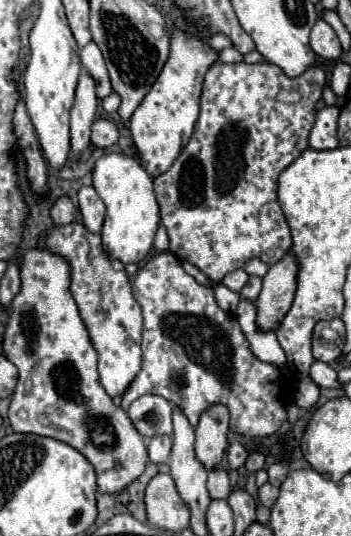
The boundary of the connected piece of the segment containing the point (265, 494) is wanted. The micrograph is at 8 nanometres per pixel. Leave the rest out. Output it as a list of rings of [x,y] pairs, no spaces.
[[[267,482],[267,484],[263,484],[263,486],[259,488],[259,502],[261,502],[263,506],[271,508],[277,498],[279,498],[279,488],[277,488],[277,486],[271,486],[271,484]]]

